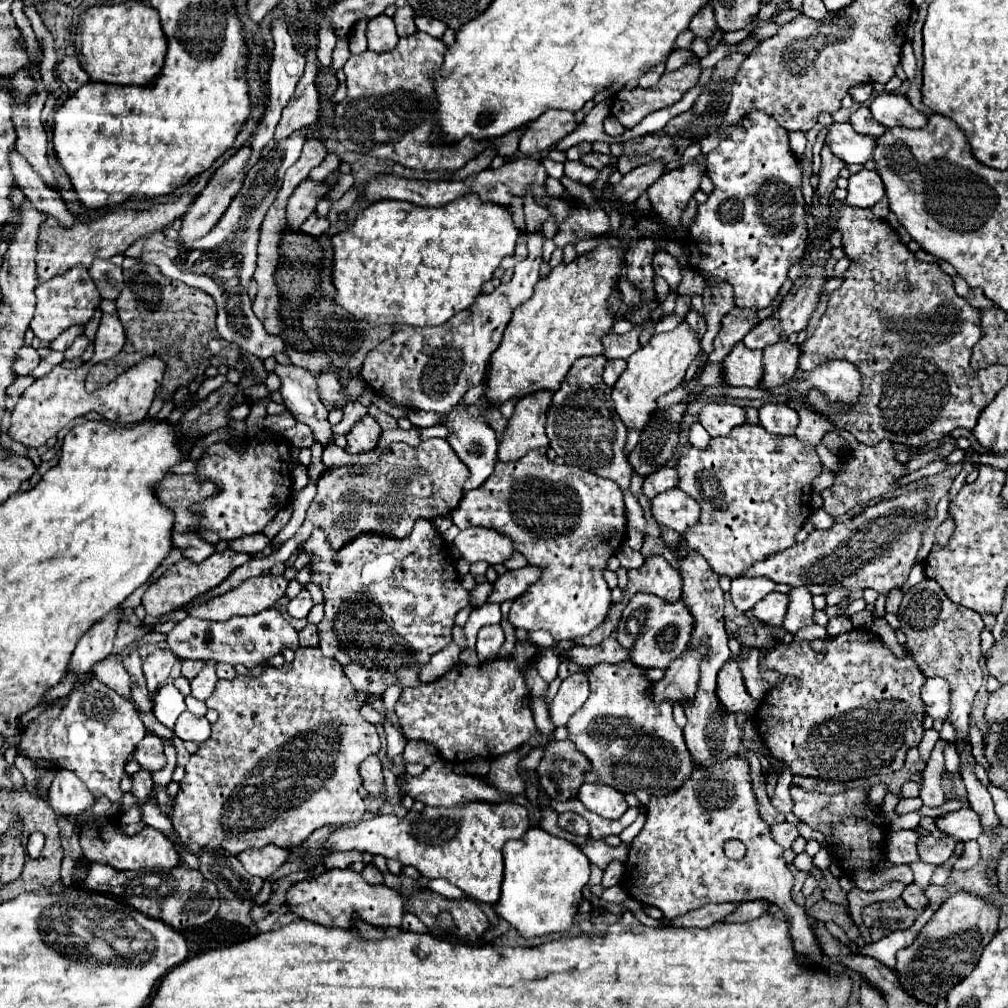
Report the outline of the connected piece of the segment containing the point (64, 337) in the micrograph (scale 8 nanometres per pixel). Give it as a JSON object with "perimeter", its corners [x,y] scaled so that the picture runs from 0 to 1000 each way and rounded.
{"perimeter":[[[72,322],[72,326],[66,326],[64,330],[61,330],[61,334],[57,334],[57,338],[51,338],[51,346],[55,348],[64,348],[66,344],[70,344],[70,340],[74,338],[76,332],[82,330],[82,322]]]}

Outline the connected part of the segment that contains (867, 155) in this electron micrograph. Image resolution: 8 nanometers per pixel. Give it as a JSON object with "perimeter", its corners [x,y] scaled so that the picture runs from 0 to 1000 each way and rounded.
{"perimeter":[[[824,122],[818,142],[822,142],[826,154],[838,162],[860,162],[866,158],[870,136],[856,136],[856,132],[846,132],[846,124],[842,122]]]}

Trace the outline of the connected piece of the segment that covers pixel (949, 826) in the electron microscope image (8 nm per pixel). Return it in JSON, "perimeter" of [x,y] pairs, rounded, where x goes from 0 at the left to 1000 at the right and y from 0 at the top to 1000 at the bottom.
{"perimeter":[[[963,801],[951,803],[951,809],[949,807],[939,807],[932,814],[928,814],[928,818],[932,820],[932,824],[936,824],[938,828],[945,828],[951,834],[969,832],[975,824],[973,814]]]}

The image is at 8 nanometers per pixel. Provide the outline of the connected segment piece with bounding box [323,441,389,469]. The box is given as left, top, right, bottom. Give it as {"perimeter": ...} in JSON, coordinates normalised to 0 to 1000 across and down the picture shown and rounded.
{"perimeter":[[[376,438],[376,441],[364,449],[358,449],[358,451],[346,451],[342,445],[334,443],[332,439],[320,443],[320,461],[324,465],[328,463],[336,463],[336,461],[364,461],[364,459],[370,459],[370,457],[376,457],[376,449],[382,447],[382,441],[380,438]]]}

